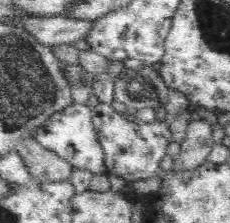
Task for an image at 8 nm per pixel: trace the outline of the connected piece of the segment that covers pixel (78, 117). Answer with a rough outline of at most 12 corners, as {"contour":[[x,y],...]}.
{"contour":[[74,102],[30,136],[77,169],[105,174],[92,107]]}

